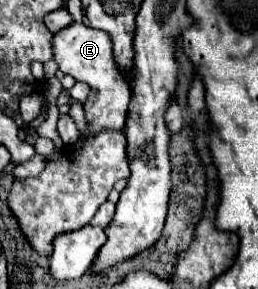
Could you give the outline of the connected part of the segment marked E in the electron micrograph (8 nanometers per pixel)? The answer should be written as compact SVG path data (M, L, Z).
M73 23L61 29L61 33L55 33L53 53L63 73L75 77L77 81L85 81L91 85L91 93L83 109L93 129L123 129L131 93L129 93L129 83L127 83L125 73L121 73L119 65L113 59L113 43L111 43L109 33L101 29L93 29L93 27L89 29L83 23Z

